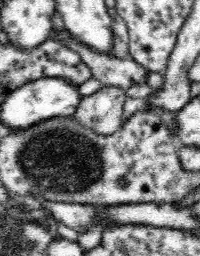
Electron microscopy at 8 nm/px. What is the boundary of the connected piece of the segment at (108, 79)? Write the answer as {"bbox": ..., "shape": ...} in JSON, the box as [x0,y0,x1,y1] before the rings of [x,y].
{"bbox":[49,29,150,92],"shape":[[[66,29],[49,32],[49,38],[71,48],[80,55],[80,58],[90,67],[93,78],[104,86],[122,88],[124,92],[138,83],[146,83],[146,75],[150,72],[133,58],[118,59],[110,55],[101,55],[98,51],[88,48],[72,37]]]}

